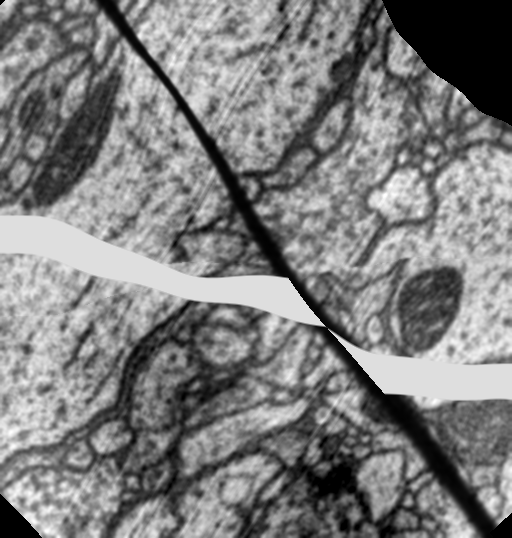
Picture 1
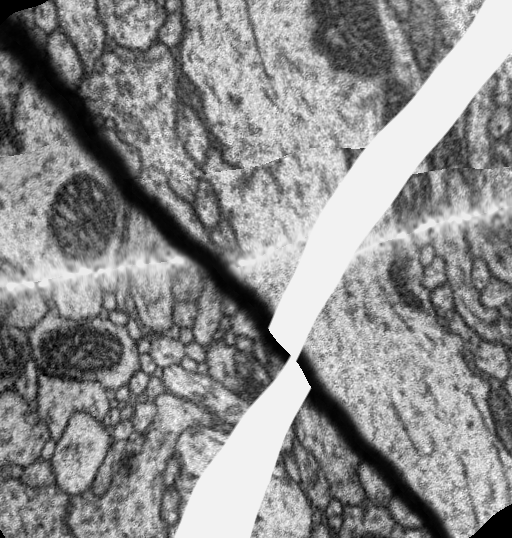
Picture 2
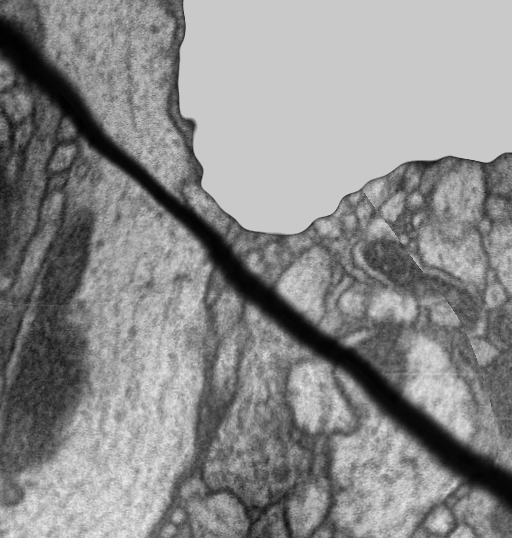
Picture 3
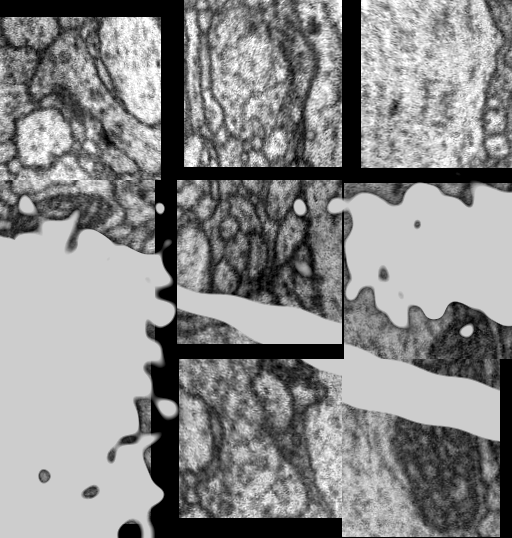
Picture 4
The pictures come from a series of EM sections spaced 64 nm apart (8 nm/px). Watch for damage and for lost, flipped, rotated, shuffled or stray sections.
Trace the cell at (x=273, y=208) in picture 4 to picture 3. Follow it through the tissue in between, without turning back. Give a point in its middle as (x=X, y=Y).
(x=206, y=203)

